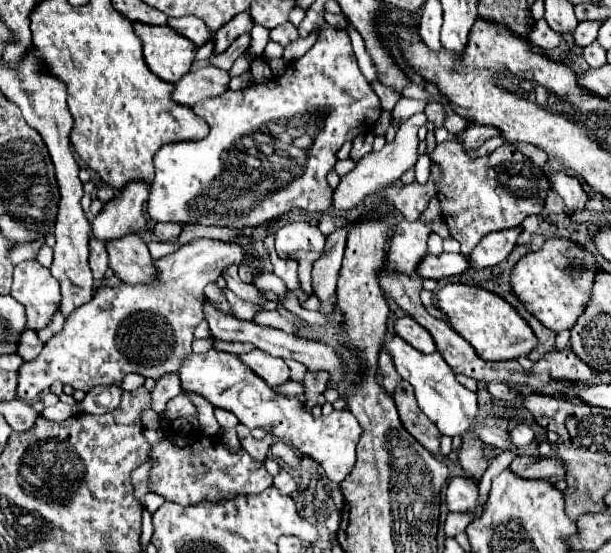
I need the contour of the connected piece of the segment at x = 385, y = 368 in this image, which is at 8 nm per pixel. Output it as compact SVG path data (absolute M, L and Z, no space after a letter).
M386 349L380 351L380 359L378 359L378 375L376 375L378 383L388 391L392 393L394 387L400 383L400 375L396 373L394 369L394 363L390 361L390 353L386 353Z

